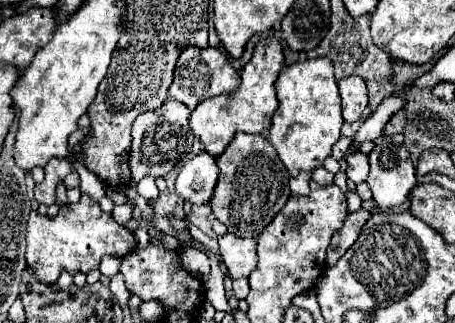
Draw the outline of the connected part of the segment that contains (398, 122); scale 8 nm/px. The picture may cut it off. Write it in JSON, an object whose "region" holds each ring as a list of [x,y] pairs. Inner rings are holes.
{"region":[[[399,110],[397,114],[393,114],[393,116],[391,116],[391,120],[387,122],[387,126],[385,126],[383,134],[385,134],[385,136],[393,136],[393,134],[403,132],[405,122],[407,122],[407,120],[405,120],[405,112],[403,112],[403,110]]]}

